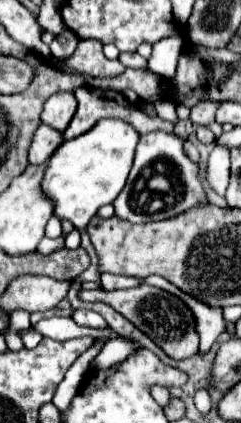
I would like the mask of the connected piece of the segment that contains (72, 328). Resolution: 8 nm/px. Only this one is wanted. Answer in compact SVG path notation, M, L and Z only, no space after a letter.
M58 317L43 319L32 326L45 337L50 337L54 340L65 341L71 338L92 336L95 340L106 337L109 339L122 339L120 335L112 331L110 328L95 329L83 327L75 323L71 317Z

